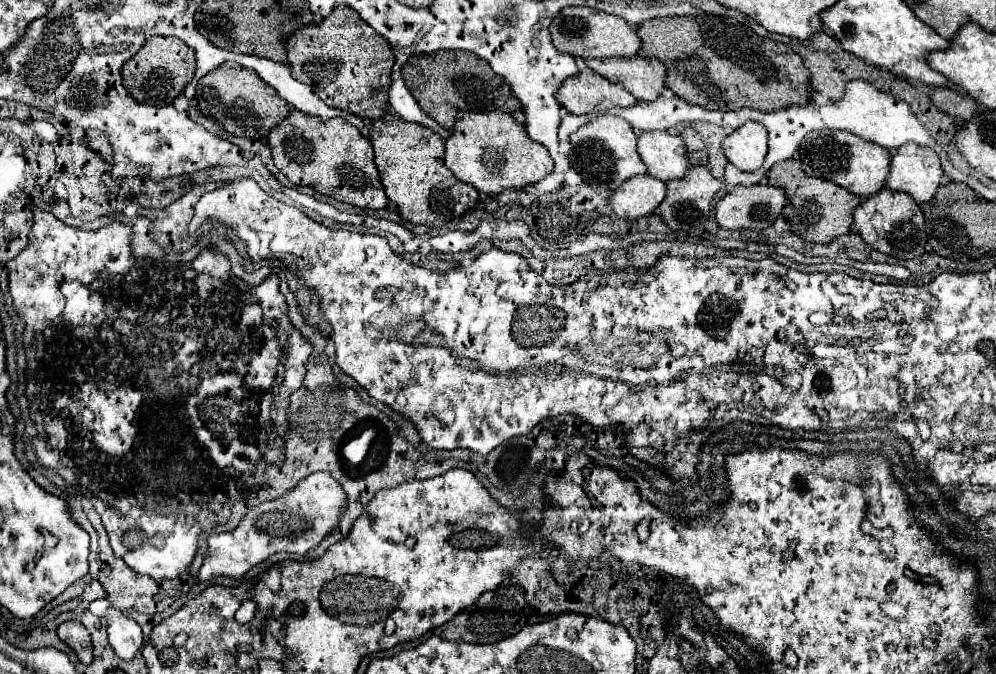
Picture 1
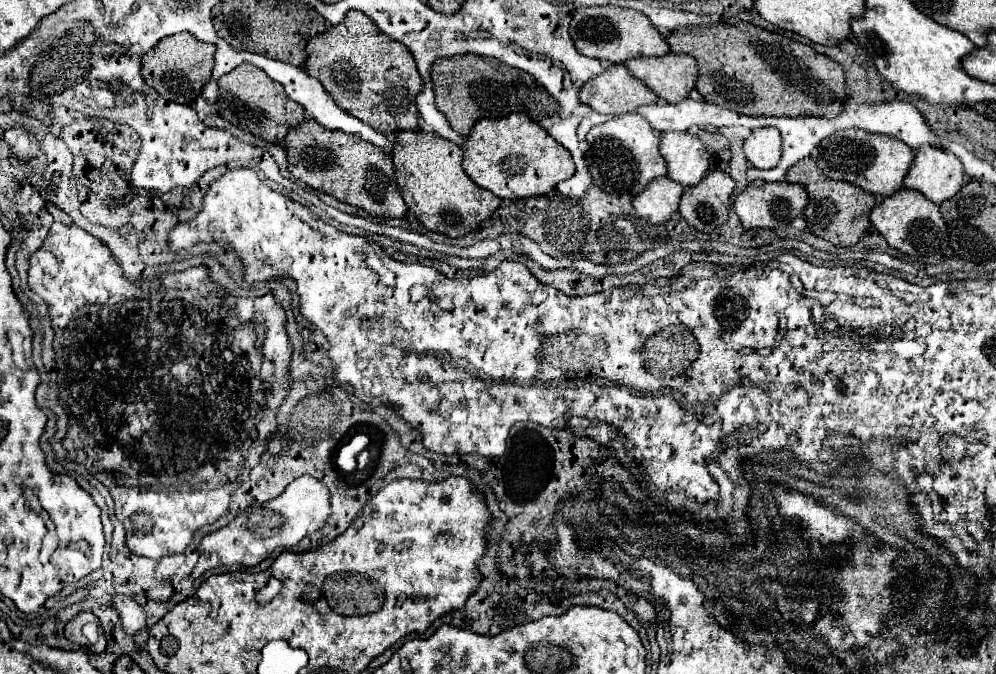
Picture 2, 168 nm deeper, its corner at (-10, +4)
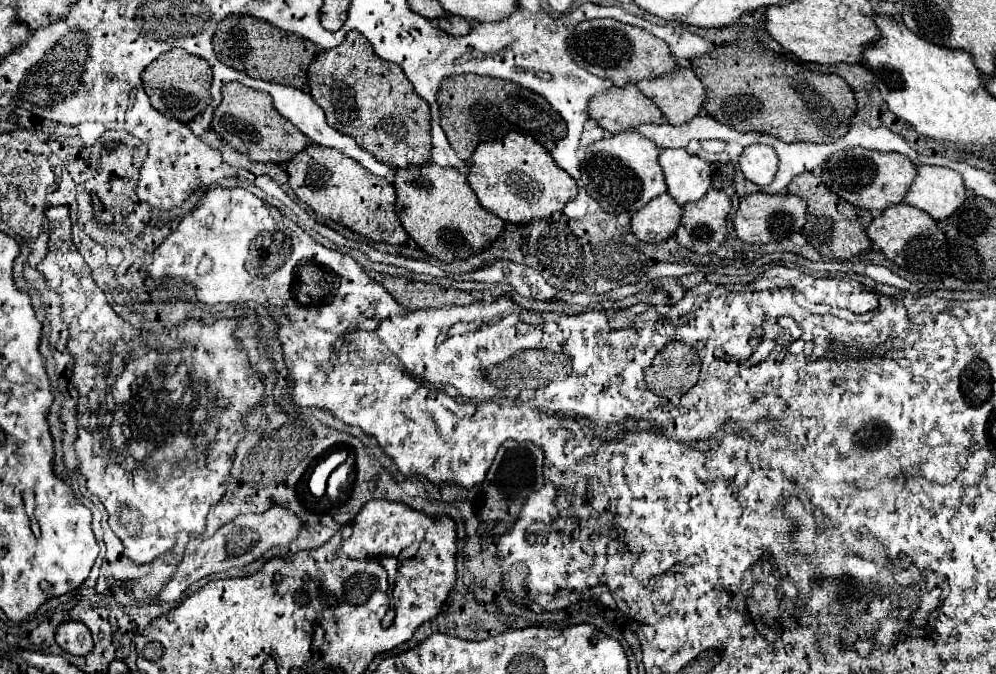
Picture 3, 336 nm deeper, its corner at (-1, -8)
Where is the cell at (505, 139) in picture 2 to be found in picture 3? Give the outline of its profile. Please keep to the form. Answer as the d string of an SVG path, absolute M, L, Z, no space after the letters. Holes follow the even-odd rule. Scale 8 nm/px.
M509 132L501 140L481 142L475 148L467 184L477 194L483 208L515 224L561 212L565 202L577 196L575 180L555 164L551 154L539 142L519 132Z

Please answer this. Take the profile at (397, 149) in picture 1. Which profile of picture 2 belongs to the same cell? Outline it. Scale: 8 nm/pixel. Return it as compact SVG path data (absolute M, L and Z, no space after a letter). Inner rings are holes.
M424 130L398 132L392 160L406 206L430 232L440 232L448 238L472 234L480 230L480 224L488 220L502 204L496 194L480 188L470 180L470 176L462 168L462 148L452 144L450 140L436 138L434 134L428 134Z

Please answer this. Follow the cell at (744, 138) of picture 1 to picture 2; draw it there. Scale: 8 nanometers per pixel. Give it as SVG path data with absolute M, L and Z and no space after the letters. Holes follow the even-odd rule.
M756 128L750 138L744 142L744 152L746 158L756 166L756 168L774 168L780 160L780 132L776 128Z

